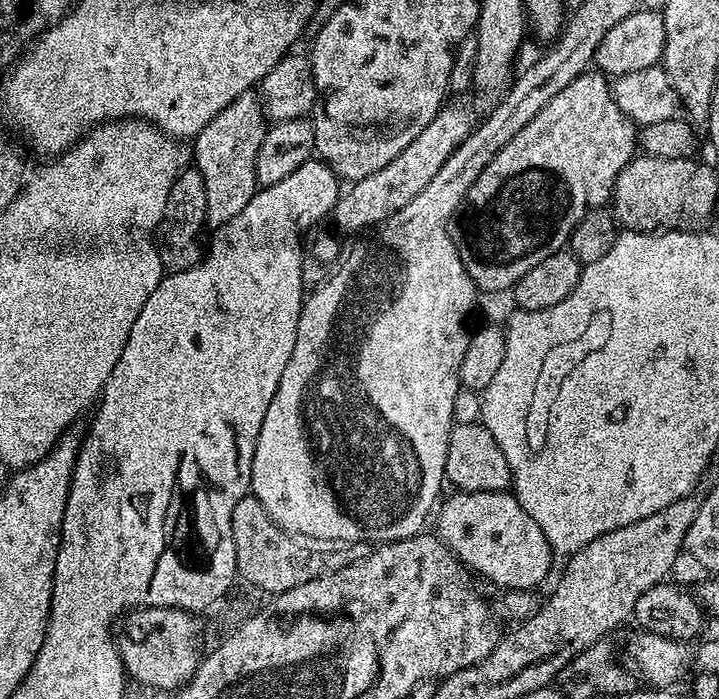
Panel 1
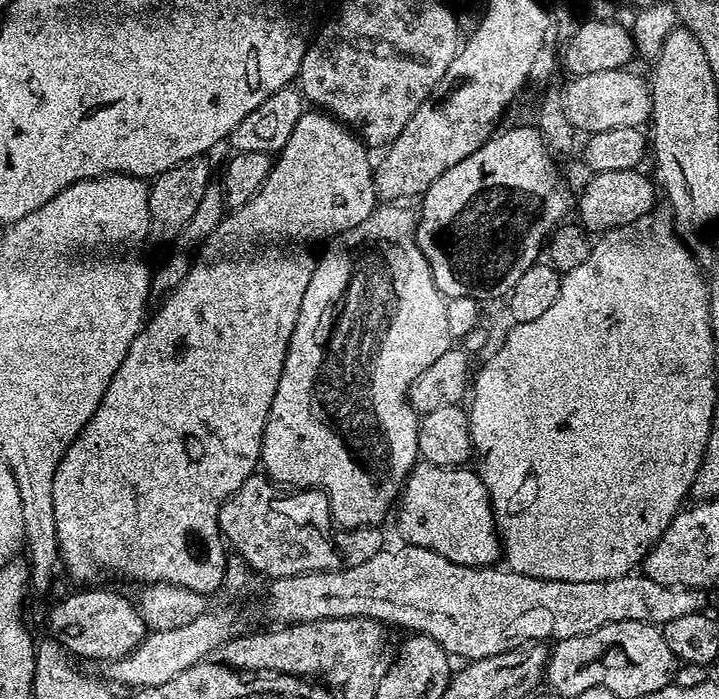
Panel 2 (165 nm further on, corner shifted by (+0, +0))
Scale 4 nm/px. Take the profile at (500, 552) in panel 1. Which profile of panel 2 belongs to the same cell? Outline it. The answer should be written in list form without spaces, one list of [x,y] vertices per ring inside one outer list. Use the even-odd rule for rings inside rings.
[[[420,462],[408,473],[398,501],[400,536],[404,544],[434,550],[450,562],[471,568],[492,566],[501,559],[502,541],[492,511],[492,499],[479,471],[470,469]]]

